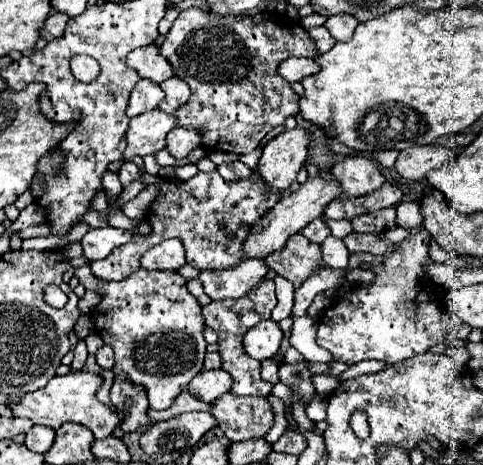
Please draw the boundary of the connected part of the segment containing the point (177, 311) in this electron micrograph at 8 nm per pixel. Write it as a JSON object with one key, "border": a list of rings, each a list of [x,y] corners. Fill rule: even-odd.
{"border":[[[89,266],[77,268],[75,278],[87,290],[95,290],[101,294],[101,302],[91,312],[91,318],[95,322],[95,332],[115,352],[115,366],[113,366],[115,376],[125,374],[125,378],[131,384],[143,386],[147,392],[149,406],[153,410],[169,408],[169,404],[173,404],[173,400],[181,394],[181,390],[187,388],[189,380],[201,372],[203,356],[207,350],[207,342],[203,338],[205,318],[201,314],[201,306],[199,306],[197,298],[187,290],[187,280],[183,276],[179,276],[177,272],[159,272],[159,270],[139,268],[127,280],[101,282],[101,280],[93,278]]]}

